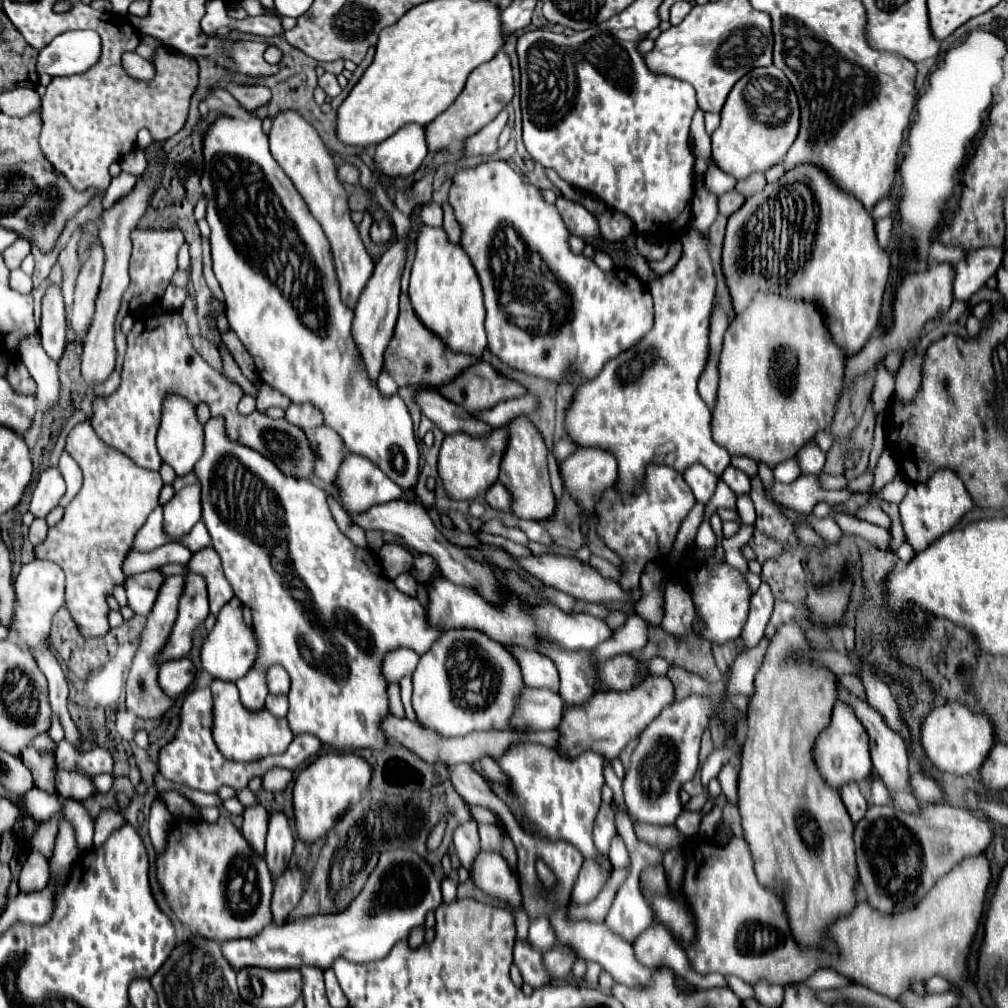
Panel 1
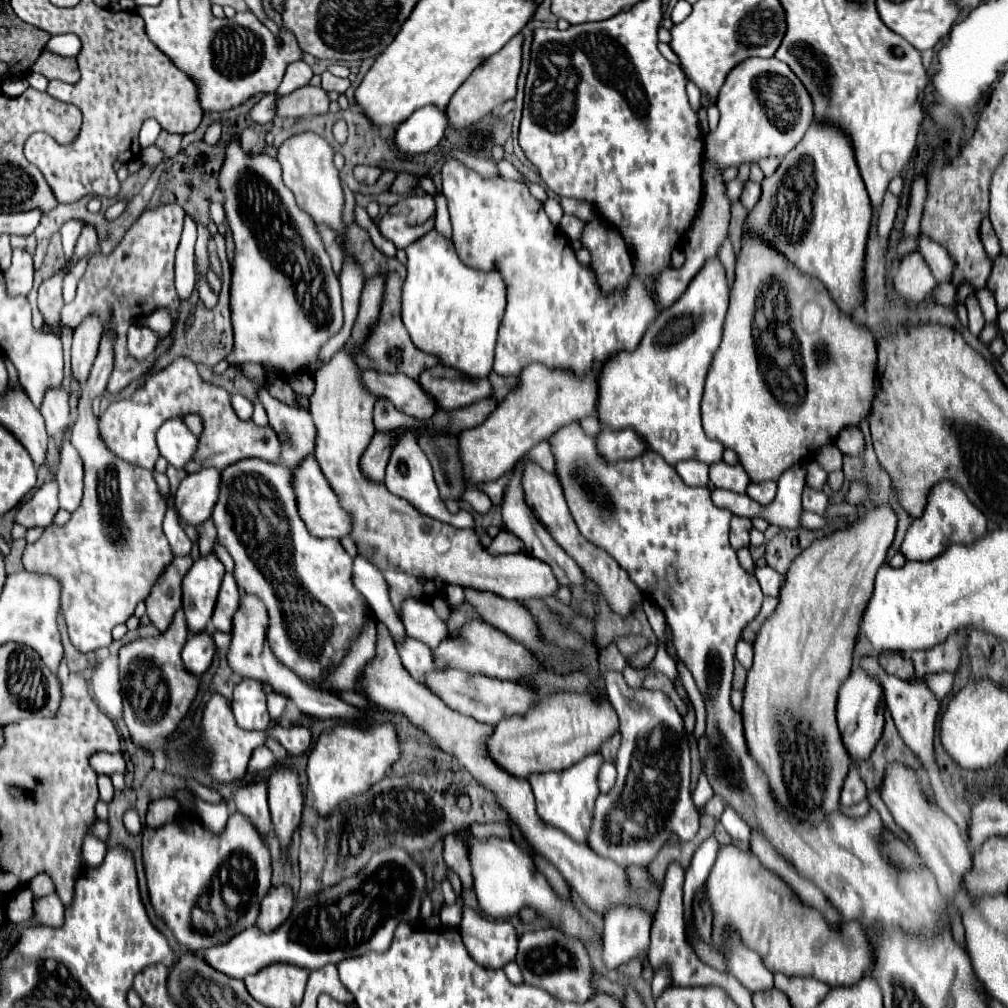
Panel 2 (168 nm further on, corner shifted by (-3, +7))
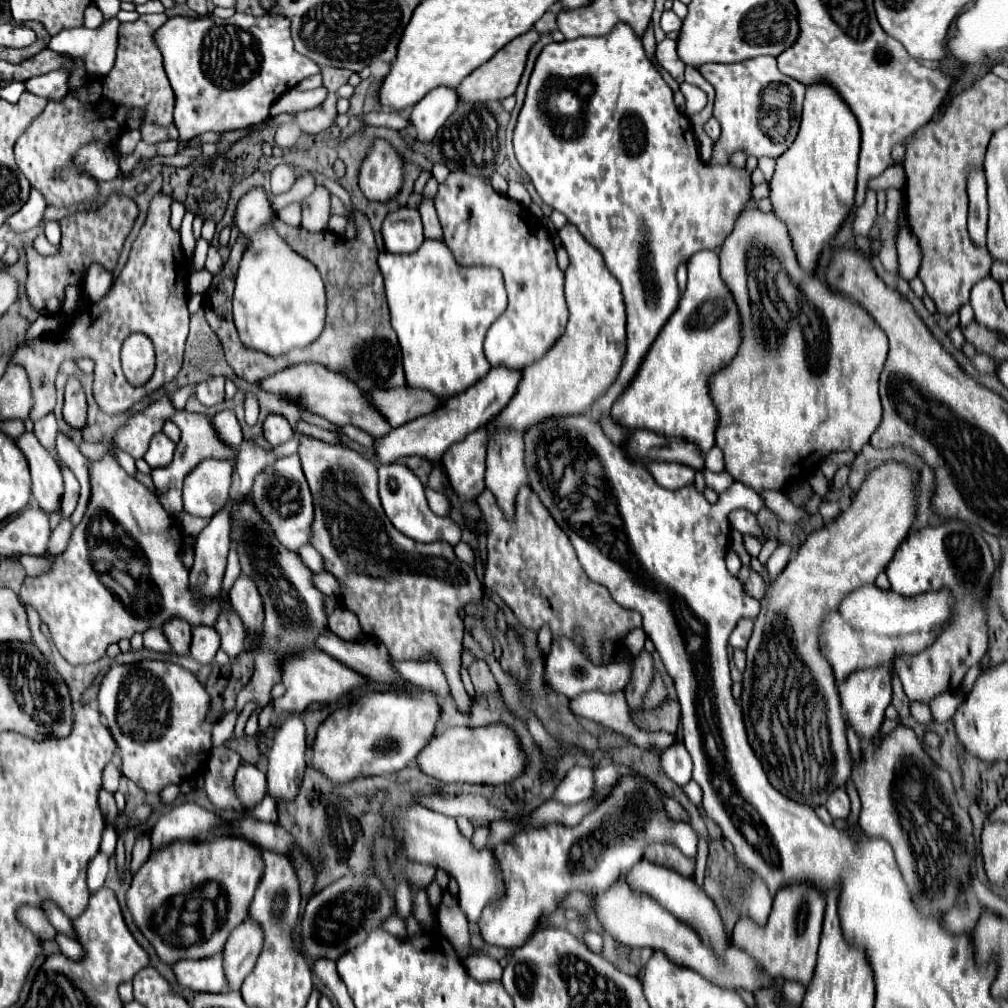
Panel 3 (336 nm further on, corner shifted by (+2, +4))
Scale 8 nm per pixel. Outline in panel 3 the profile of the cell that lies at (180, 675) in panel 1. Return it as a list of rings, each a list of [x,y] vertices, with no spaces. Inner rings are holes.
[[[200,625],[192,627],[192,645],[190,645],[190,655],[202,663],[208,665],[212,663],[216,651],[220,649],[220,635],[216,633],[214,627]]]

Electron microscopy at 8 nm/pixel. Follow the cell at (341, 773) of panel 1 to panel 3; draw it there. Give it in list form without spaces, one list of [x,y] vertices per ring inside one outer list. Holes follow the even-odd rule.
[[[394,689],[354,697],[350,705],[332,711],[320,725],[310,763],[334,783],[348,783],[356,777],[396,773],[404,769],[420,749],[434,737],[440,705],[432,691]]]

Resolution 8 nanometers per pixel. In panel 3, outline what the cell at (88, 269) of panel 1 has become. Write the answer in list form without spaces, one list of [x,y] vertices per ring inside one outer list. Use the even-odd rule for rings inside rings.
[[[70,379],[66,385],[62,419],[72,429],[82,431],[86,427],[86,397],[78,379]]]

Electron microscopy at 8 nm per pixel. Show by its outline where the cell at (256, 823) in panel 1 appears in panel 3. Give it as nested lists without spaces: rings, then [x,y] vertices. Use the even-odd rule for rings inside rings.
[[[248,763],[240,765],[234,787],[246,809],[252,809],[256,803],[260,803],[268,791],[266,775],[256,765],[248,765]]]

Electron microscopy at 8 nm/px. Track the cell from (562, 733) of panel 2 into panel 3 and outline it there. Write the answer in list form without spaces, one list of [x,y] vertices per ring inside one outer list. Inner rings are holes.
[[[488,725],[478,729],[468,727],[450,727],[438,735],[420,751],[416,757],[418,769],[442,783],[510,783],[514,781],[526,765],[526,757],[520,751],[520,745],[506,725]]]

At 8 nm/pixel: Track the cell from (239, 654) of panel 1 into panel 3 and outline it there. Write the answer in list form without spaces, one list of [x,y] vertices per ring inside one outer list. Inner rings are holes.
[[[240,575],[234,587],[230,589],[230,601],[248,629],[262,627],[264,605],[262,605],[262,597],[258,593],[254,579],[250,579],[248,575]]]

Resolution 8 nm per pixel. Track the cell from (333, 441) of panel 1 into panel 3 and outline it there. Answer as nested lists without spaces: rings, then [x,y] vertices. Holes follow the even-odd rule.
[[[274,413],[264,419],[262,431],[264,431],[264,439],[268,441],[270,447],[278,447],[278,445],[286,443],[294,435],[290,423],[282,415],[274,415]]]

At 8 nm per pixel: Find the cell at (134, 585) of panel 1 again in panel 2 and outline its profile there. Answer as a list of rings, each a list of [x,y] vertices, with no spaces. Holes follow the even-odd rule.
[[[191,556],[173,558],[145,598],[147,616],[157,626],[157,630],[165,630],[173,618],[173,612],[181,606],[181,580],[191,566]]]

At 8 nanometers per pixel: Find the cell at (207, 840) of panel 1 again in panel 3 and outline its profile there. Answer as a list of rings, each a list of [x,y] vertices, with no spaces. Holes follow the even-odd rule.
[[[220,839],[218,843],[192,843],[192,841],[176,841],[168,845],[166,849],[154,851],[150,859],[140,867],[140,871],[134,875],[132,885],[126,893],[126,905],[134,917],[134,923],[144,933],[144,937],[152,943],[162,963],[174,965],[180,959],[206,959],[212,955],[218,955],[224,949],[224,943],[230,935],[230,931],[240,925],[246,919],[248,905],[252,901],[252,895],[260,883],[262,875],[262,863],[260,863],[260,851],[256,845],[252,845],[246,839]],[[208,881],[216,881],[220,891],[226,895],[228,901],[228,913],[222,927],[218,927],[208,939],[190,945],[190,947],[174,947],[170,943],[164,943],[162,937],[152,929],[152,913],[166,905],[174,893],[190,893],[198,889],[200,885],[206,885]]]

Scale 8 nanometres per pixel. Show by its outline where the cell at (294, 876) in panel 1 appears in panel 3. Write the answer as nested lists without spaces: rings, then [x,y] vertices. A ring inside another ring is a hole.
[[[240,923],[224,945],[224,973],[230,991],[240,991],[244,977],[252,971],[262,947],[262,929],[252,923]]]

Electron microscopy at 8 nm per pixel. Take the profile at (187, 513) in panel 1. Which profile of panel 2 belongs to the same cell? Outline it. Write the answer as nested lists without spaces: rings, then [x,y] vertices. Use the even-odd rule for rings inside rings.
[[[205,468],[181,480],[175,492],[175,510],[179,520],[189,526],[201,526],[209,520],[213,504],[217,502],[219,470]]]

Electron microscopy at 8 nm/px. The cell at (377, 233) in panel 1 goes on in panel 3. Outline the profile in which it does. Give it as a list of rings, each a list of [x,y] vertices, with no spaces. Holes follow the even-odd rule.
[[[402,207],[394,213],[388,213],[382,225],[382,235],[386,249],[390,253],[414,253],[420,249],[424,235],[422,235],[422,221],[416,209]]]

